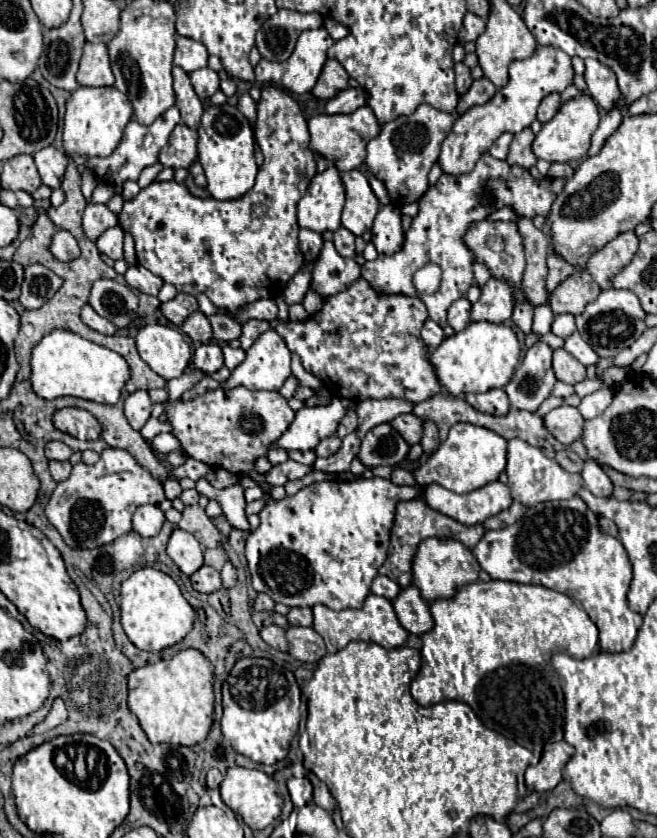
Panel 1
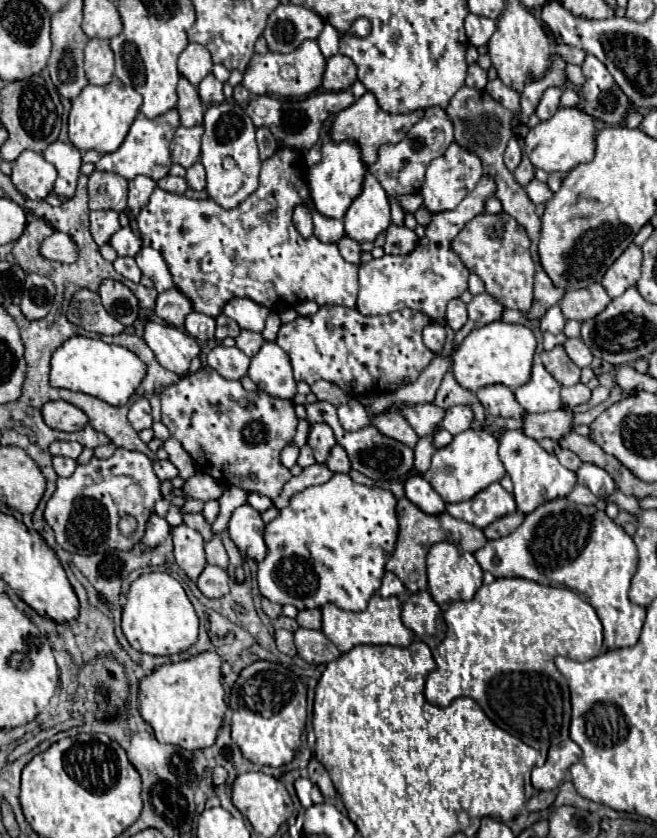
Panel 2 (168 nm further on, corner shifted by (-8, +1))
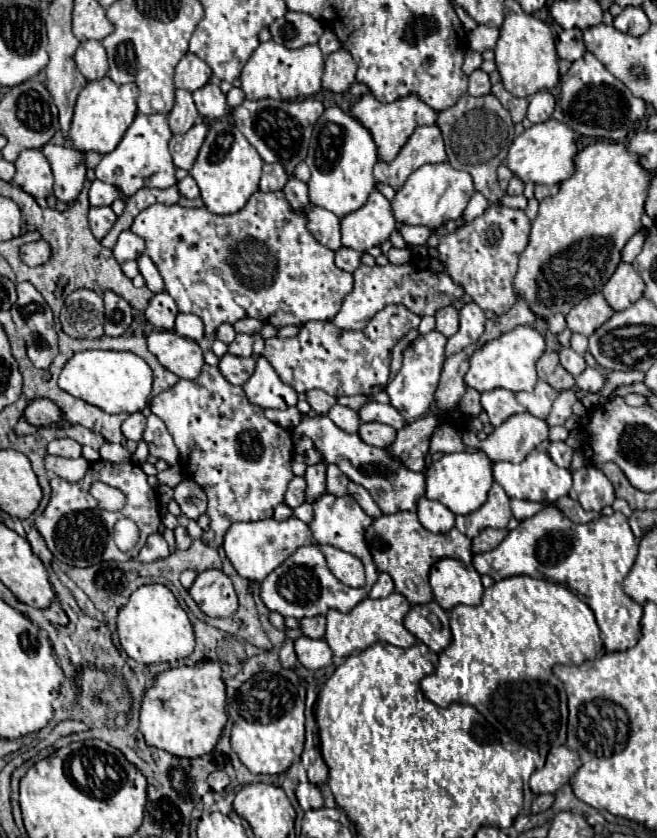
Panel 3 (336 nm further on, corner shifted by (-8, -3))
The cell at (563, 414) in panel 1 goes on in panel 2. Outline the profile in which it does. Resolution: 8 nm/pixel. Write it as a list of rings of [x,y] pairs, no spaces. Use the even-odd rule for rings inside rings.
[[[557,409],[551,413],[549,411],[547,413],[527,413],[523,419],[521,431],[535,441],[541,441],[545,437],[557,441],[571,429],[571,417],[573,413],[563,411],[563,409]]]

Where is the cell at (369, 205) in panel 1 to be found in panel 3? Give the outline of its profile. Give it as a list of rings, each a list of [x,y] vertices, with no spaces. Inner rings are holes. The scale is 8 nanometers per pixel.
[[[375,189],[363,207],[341,219],[341,241],[345,247],[363,253],[365,249],[389,239],[395,227],[397,223],[391,215],[391,203]]]

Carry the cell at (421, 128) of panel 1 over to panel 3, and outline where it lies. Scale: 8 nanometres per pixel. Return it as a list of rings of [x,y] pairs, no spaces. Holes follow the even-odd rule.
[[[421,125],[413,131],[405,147],[399,151],[397,159],[391,163],[377,161],[373,175],[377,183],[385,183],[395,191],[403,187],[409,175],[425,163],[441,163],[447,159],[443,137],[437,125]]]

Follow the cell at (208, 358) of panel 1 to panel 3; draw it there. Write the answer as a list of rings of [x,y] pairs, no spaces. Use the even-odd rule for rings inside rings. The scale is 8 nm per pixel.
[[[225,353],[221,359],[219,359],[219,371],[221,375],[233,383],[233,385],[243,385],[247,383],[247,379],[253,375],[255,371],[255,357],[237,357],[237,355],[231,355],[231,353]]]

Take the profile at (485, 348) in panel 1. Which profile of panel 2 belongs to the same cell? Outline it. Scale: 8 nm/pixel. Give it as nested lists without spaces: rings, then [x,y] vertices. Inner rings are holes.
[[[493,321],[481,329],[471,331],[467,339],[459,345],[453,355],[453,375],[457,383],[469,391],[479,391],[481,387],[503,383],[509,389],[517,389],[531,379],[531,365],[537,341],[529,327],[519,323]]]

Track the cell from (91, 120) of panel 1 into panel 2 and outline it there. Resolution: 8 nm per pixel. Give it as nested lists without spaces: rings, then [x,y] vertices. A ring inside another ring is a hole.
[[[119,79],[109,81],[107,85],[87,85],[75,99],[69,113],[69,139],[81,151],[97,151],[101,155],[115,151],[119,143],[123,143],[123,135],[127,135],[127,127],[131,127],[131,119],[141,109],[141,95]]]

